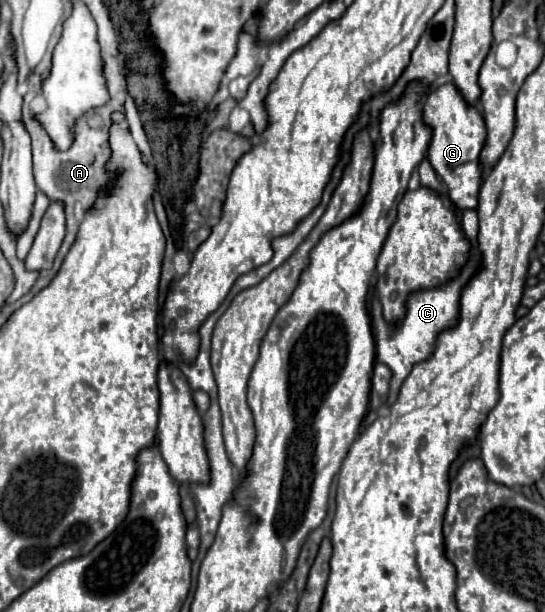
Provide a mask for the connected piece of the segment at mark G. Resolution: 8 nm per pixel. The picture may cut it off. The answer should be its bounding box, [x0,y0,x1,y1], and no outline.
[422,83,486,211]

